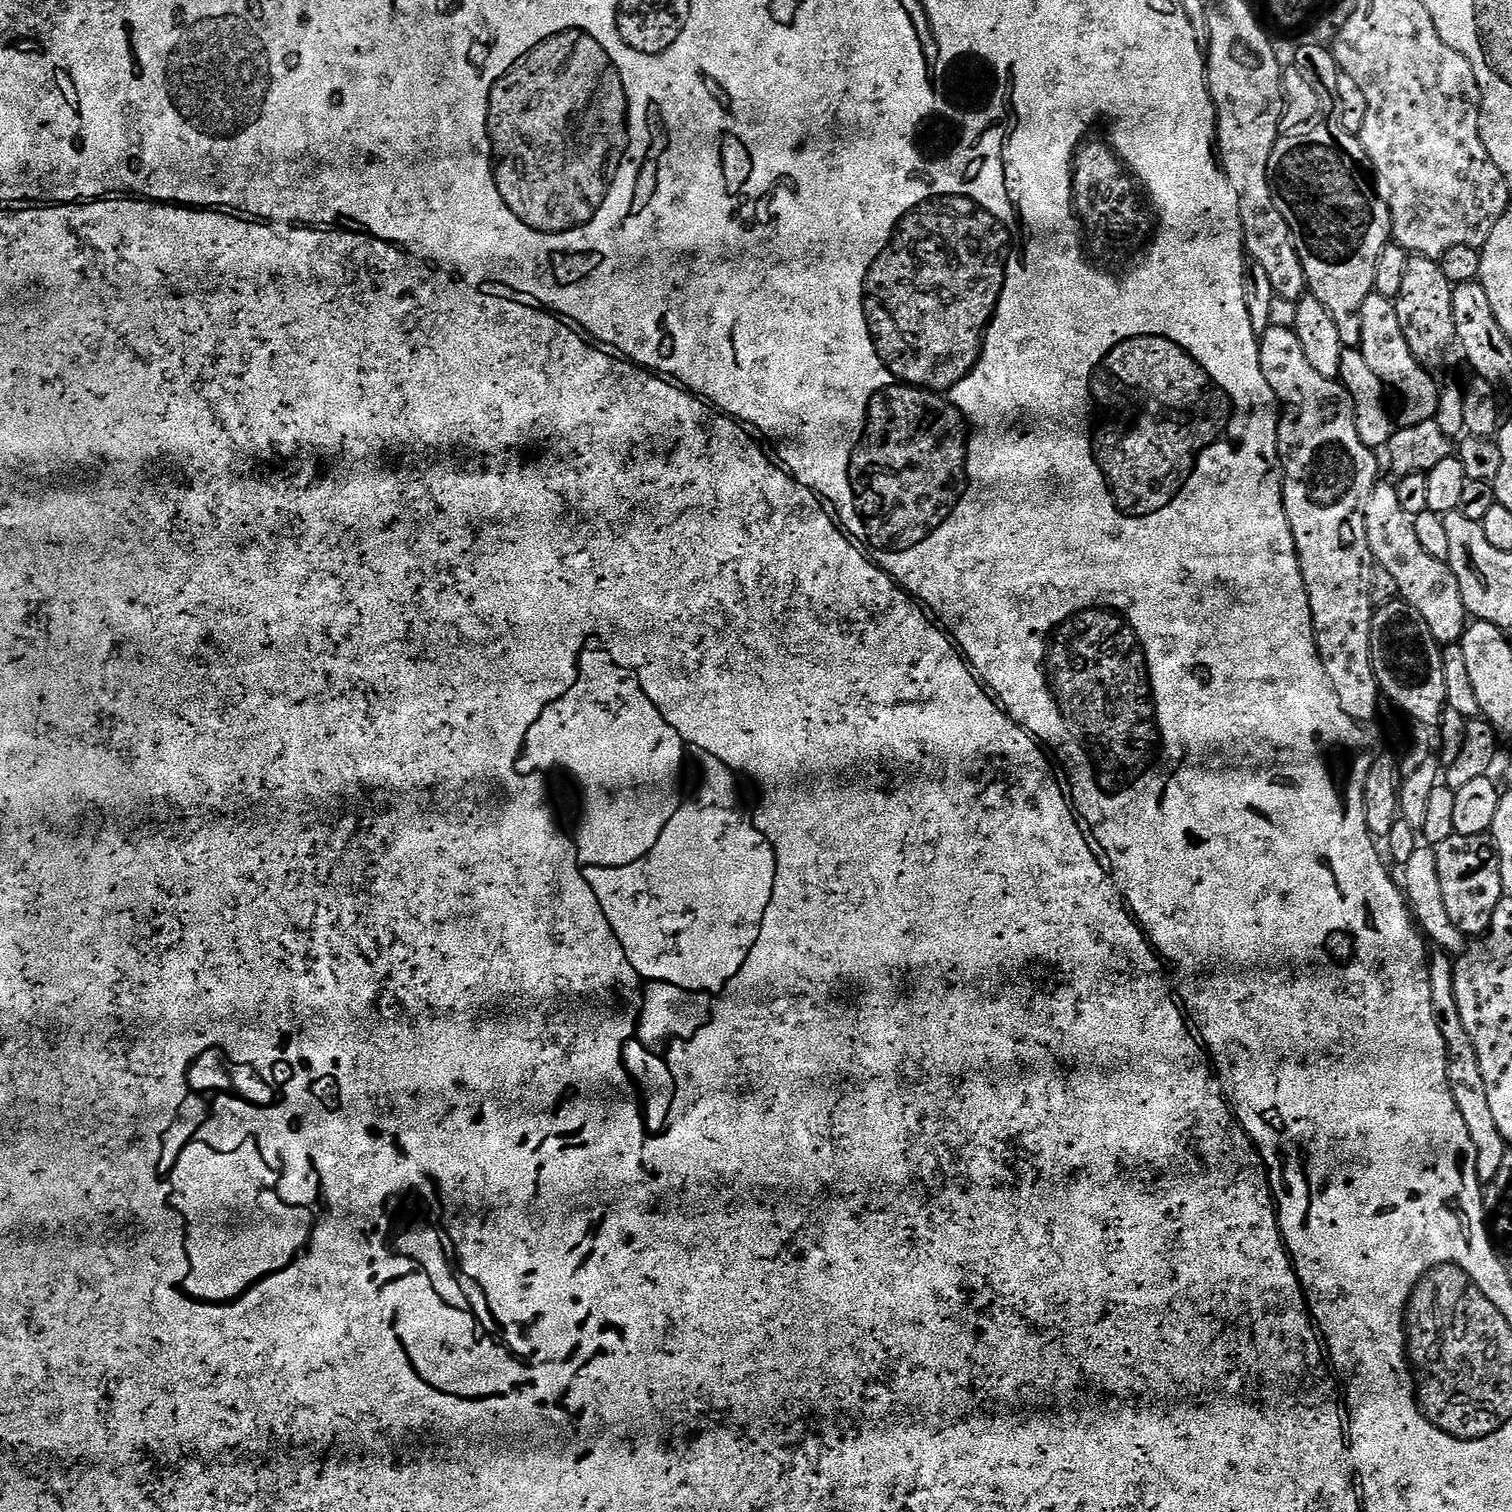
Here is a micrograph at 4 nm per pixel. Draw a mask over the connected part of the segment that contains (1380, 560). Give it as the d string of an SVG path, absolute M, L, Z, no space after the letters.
M1377 487L1370 494L1368 503L1362 509L1362 523L1366 530L1368 545L1372 551L1373 561L1384 567L1384 572L1396 583L1399 599L1408 604L1426 622L1430 634L1435 638L1437 644L1447 646L1457 643L1466 631L1466 613L1462 602L1462 590L1458 590L1458 578L1454 578L1451 568L1447 563L1436 561L1422 548L1415 533L1415 522L1413 517L1402 510L1402 502L1398 502L1398 494L1395 487Z

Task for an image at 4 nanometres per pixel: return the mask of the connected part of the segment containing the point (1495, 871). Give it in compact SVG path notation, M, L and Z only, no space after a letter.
M1453 834L1446 842L1435 845L1438 858L1438 882L1442 886L1442 902L1446 902L1446 914L1458 930L1462 930L1465 938L1480 938L1492 927L1494 910L1498 910L1498 902L1505 899L1500 873L1500 860L1496 856L1495 847L1487 835L1457 836Z

